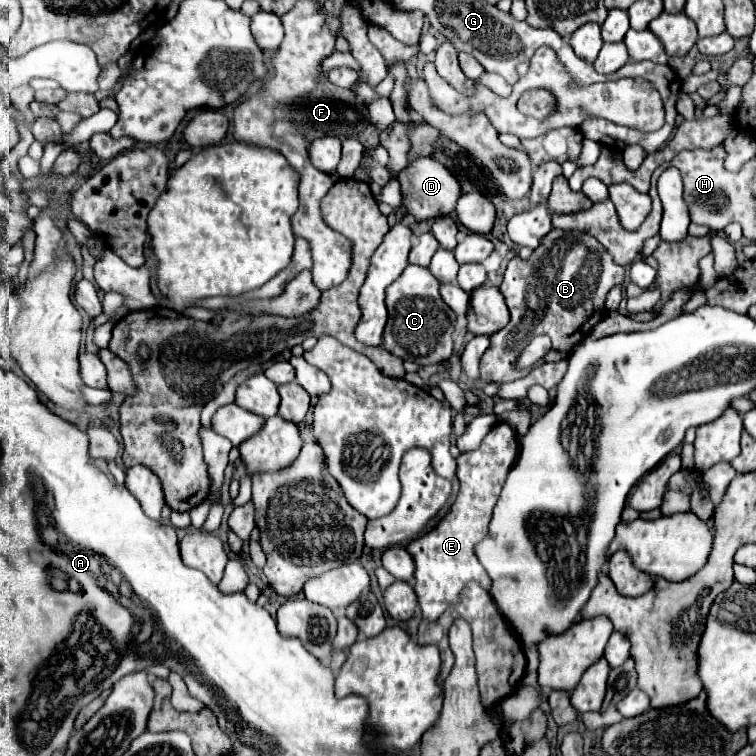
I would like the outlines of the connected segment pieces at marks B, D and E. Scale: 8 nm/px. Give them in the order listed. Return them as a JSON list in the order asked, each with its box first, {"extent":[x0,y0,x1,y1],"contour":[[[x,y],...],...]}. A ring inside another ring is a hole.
[{"extent":[480,228,626,383],"contour":[[[554,228],[528,260],[510,260],[500,292],[510,310],[510,324],[490,336],[490,348],[480,360],[480,380],[510,383],[530,370],[516,368],[516,360],[534,336],[548,334],[552,350],[542,362],[566,358],[606,314],[606,296],[614,286],[622,286],[626,268],[612,264],[600,242],[584,232],[564,232]],[[578,334],[578,336],[574,336]]]},{"extent":[398,158,460,220],"contour":[[[420,158],[414,160],[412,164],[408,164],[400,174],[398,174],[400,186],[402,186],[402,194],[404,200],[402,204],[406,206],[408,214],[414,220],[430,220],[430,218],[438,218],[438,216],[448,216],[458,198],[460,198],[460,184],[458,180],[452,176],[452,172],[440,164],[436,158]]]},{"extent":[406,422,518,620],"contour":[[[504,422],[492,426],[478,450],[464,452],[458,456],[458,480],[460,492],[446,512],[446,516],[426,534],[412,540],[406,550],[412,554],[416,564],[414,592],[418,596],[422,616],[426,620],[438,620],[440,614],[460,600],[460,592],[468,580],[476,580],[484,590],[490,590],[490,578],[484,566],[474,554],[474,546],[488,534],[490,516],[500,496],[502,484],[514,466],[518,456],[518,438],[512,428]]]}]

